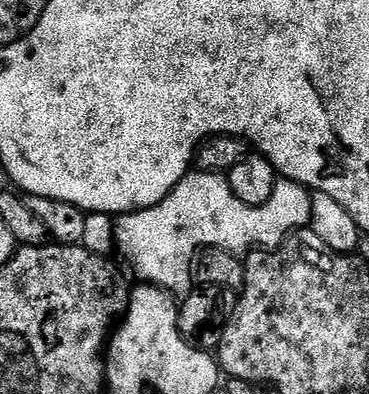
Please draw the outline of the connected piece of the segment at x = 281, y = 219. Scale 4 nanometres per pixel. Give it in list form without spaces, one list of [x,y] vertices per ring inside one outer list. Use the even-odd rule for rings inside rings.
[[[189,172],[158,205],[115,219],[116,246],[145,283],[162,286],[173,296],[184,296],[194,286],[194,259],[198,252],[205,248],[233,252],[275,248],[289,234],[305,229],[311,220],[312,194],[289,178],[277,181],[274,196],[266,204],[251,206],[234,196],[223,173]]]

